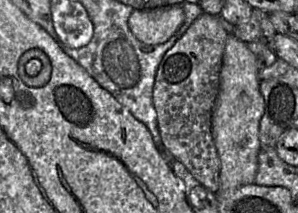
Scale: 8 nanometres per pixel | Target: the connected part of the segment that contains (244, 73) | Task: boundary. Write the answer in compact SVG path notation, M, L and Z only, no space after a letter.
M228 34L218 95L212 111L212 136L220 159L220 188L217 193L232 193L255 181L261 150L259 124L264 113L259 72L256 58L247 43Z

